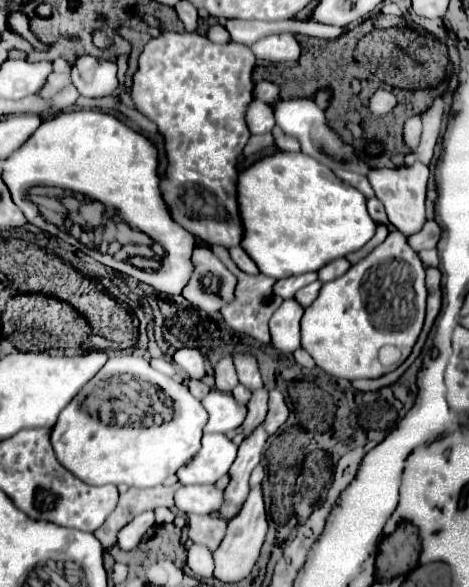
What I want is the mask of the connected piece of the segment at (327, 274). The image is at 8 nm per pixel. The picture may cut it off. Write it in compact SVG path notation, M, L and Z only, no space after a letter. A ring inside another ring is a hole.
M337 258L333 262L329 262L327 266L323 266L319 270L319 280L321 282L329 282L329 280L335 280L339 276L343 276L347 270L351 268L351 264L345 260L345 258Z

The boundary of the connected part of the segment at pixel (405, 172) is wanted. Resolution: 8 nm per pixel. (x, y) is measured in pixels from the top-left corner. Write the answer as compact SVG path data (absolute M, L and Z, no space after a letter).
M419 162L413 166L407 166L407 168L377 168L377 170L371 170L371 174L369 174L369 182L375 190L375 196L383 202L389 222L405 236L419 232L425 224L427 180L429 180L429 168Z

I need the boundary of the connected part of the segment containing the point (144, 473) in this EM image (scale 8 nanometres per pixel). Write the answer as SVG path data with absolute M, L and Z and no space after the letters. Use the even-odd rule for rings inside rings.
M109 362L95 378L91 378L59 414L59 420L51 432L53 450L57 460L89 486L159 486L167 476L175 474L177 468L185 466L185 462L189 462L201 448L201 430L209 418L207 410L201 400L191 396L185 384L173 382L171 378L159 374L155 384L173 402L173 408L169 410L171 414L165 412L165 416L155 416L163 420L147 422L149 406L147 416L135 416L131 404L125 402L127 394L121 390L121 384L119 372L115 372L115 362Z

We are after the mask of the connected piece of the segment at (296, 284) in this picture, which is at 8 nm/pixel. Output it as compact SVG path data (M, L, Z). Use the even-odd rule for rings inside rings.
M309 272L309 274L301 274L301 276L293 276L293 278L283 278L277 280L273 290L275 294L279 294L281 298L295 298L295 292L301 290L303 286L307 286L309 282L317 280L317 272Z

